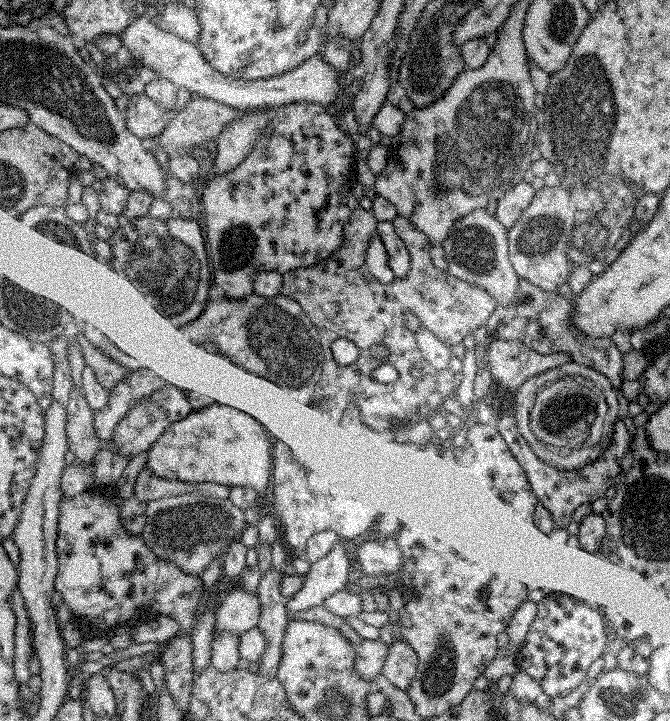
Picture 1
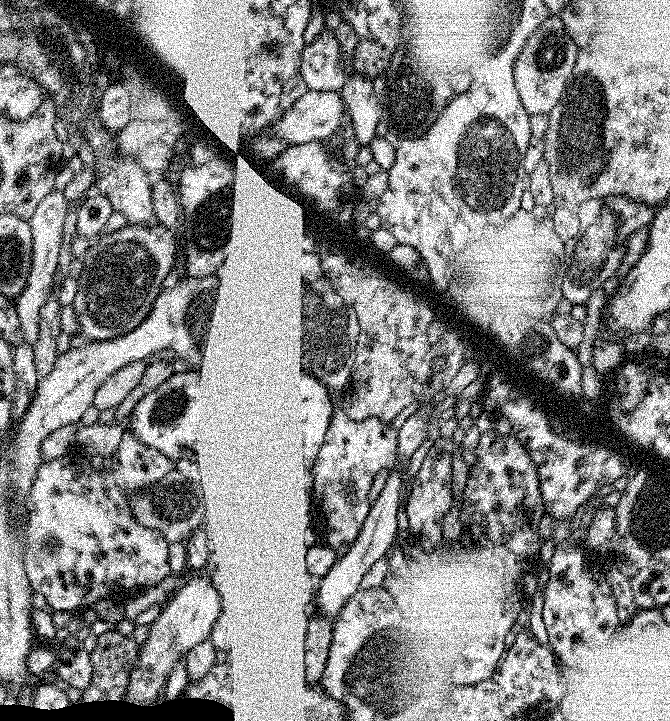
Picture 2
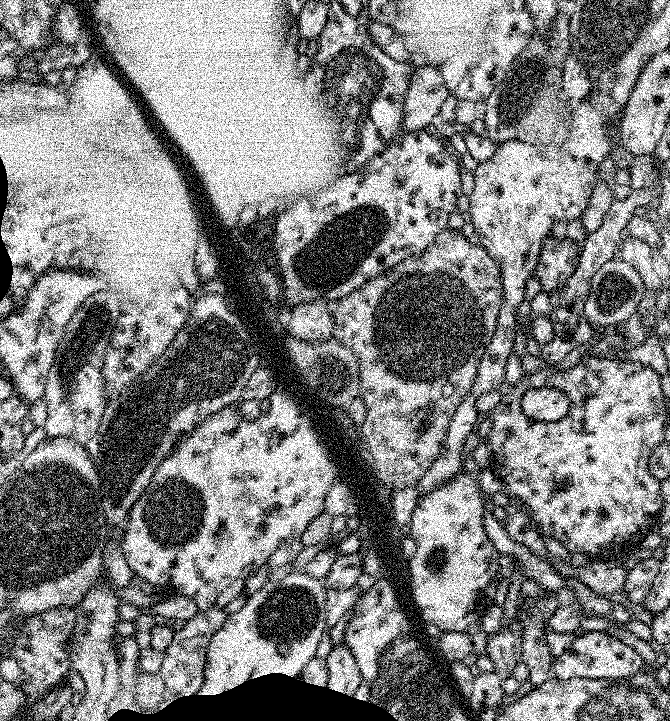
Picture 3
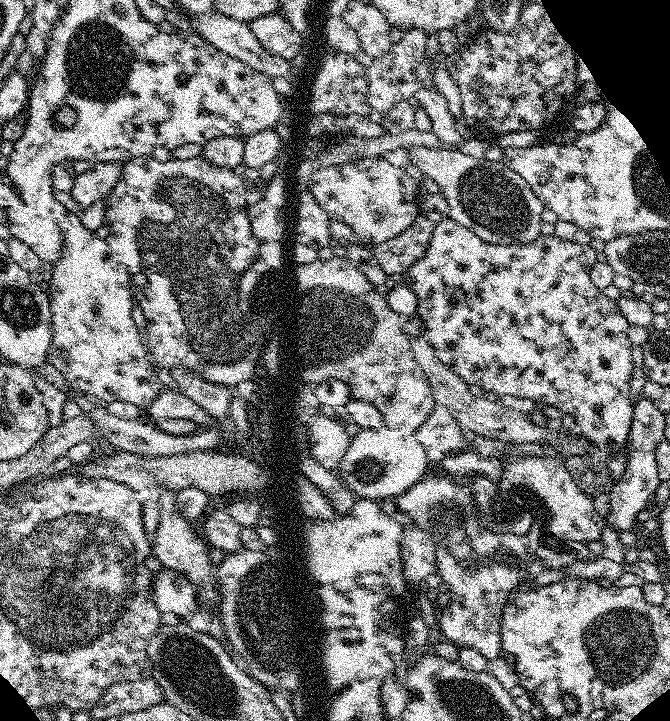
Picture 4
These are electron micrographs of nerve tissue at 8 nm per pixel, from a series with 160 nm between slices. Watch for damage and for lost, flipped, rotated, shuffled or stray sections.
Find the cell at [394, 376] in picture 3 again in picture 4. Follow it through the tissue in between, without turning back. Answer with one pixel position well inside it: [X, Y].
[320, 321]

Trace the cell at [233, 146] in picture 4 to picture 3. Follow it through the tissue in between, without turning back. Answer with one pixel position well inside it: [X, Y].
[428, 92]

